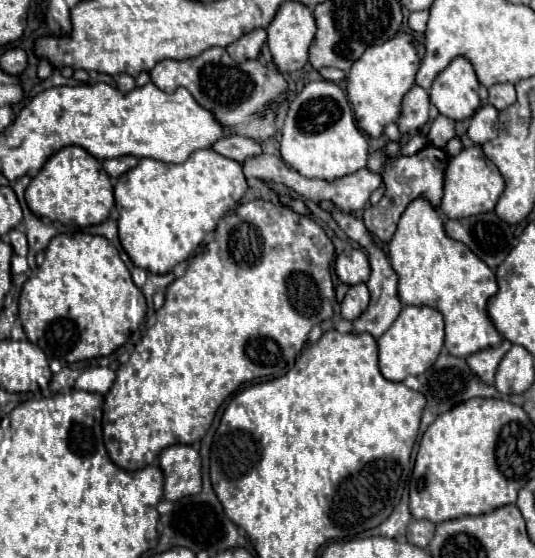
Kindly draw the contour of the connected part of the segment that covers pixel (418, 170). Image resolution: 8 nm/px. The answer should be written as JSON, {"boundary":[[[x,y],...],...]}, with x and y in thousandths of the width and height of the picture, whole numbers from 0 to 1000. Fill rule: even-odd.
{"boundary":[[[725,256],[718,263],[718,274],[729,281],[729,292],[721,296],[718,310],[714,310],[714,321],[721,328],[721,346],[718,353],[710,357],[710,364],[699,371],[684,371],[680,375],[680,403],[684,410],[707,425],[710,432],[725,435],[740,414],[740,403],[744,403],[744,392],[748,385],[755,382],[755,375],[763,371],[766,360],[789,353],[796,357],[807,371],[822,371],[822,360],[826,360],[826,335],[830,335],[830,306],[834,306],[834,296],[837,296],[837,278],[819,267],[819,263],[793,263],[789,271],[781,271],[778,278],[770,281],[751,281],[748,278],[748,256]]]}

